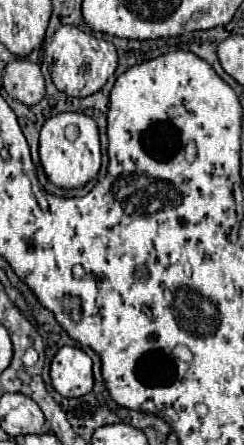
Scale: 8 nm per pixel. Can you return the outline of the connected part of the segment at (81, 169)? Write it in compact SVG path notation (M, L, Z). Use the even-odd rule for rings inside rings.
M58 113L40 129L40 163L56 187L78 189L100 171L100 139L92 117L82 113ZM70 133L70 135L68 135Z

